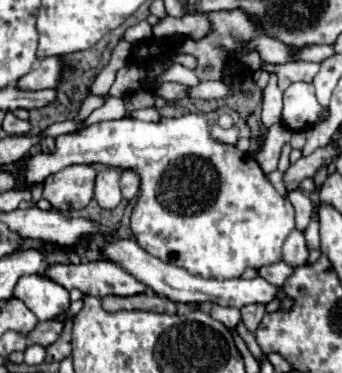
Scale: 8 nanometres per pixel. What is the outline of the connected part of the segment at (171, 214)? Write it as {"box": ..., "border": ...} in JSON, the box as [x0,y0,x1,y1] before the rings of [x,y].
{"box":[26,115,294,279],"border":[[[184,115],[158,123],[124,117],[118,121],[100,121],[74,135],[60,135],[52,155],[38,153],[28,159],[26,183],[42,183],[48,175],[76,163],[102,163],[134,171],[140,177],[142,189],[130,219],[136,243],[152,257],[184,267],[188,273],[204,279],[234,279],[240,277],[246,267],[260,269],[262,265],[282,261],[282,245],[294,231],[294,207],[288,197],[276,193],[252,155],[242,153],[234,145],[214,141],[204,115]]]}

